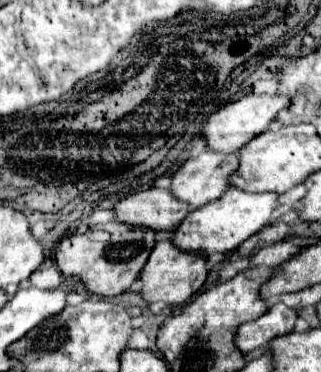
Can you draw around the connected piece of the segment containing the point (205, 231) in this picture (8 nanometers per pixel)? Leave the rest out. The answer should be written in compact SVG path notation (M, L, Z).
M230 186L218 200L192 210L186 220L182 220L182 224L172 232L170 240L174 240L174 244L178 244L178 248L182 248L184 252L202 252L204 256L210 256L214 252L232 252L240 242L260 232L270 222L276 200L278 194L274 192L250 194Z

